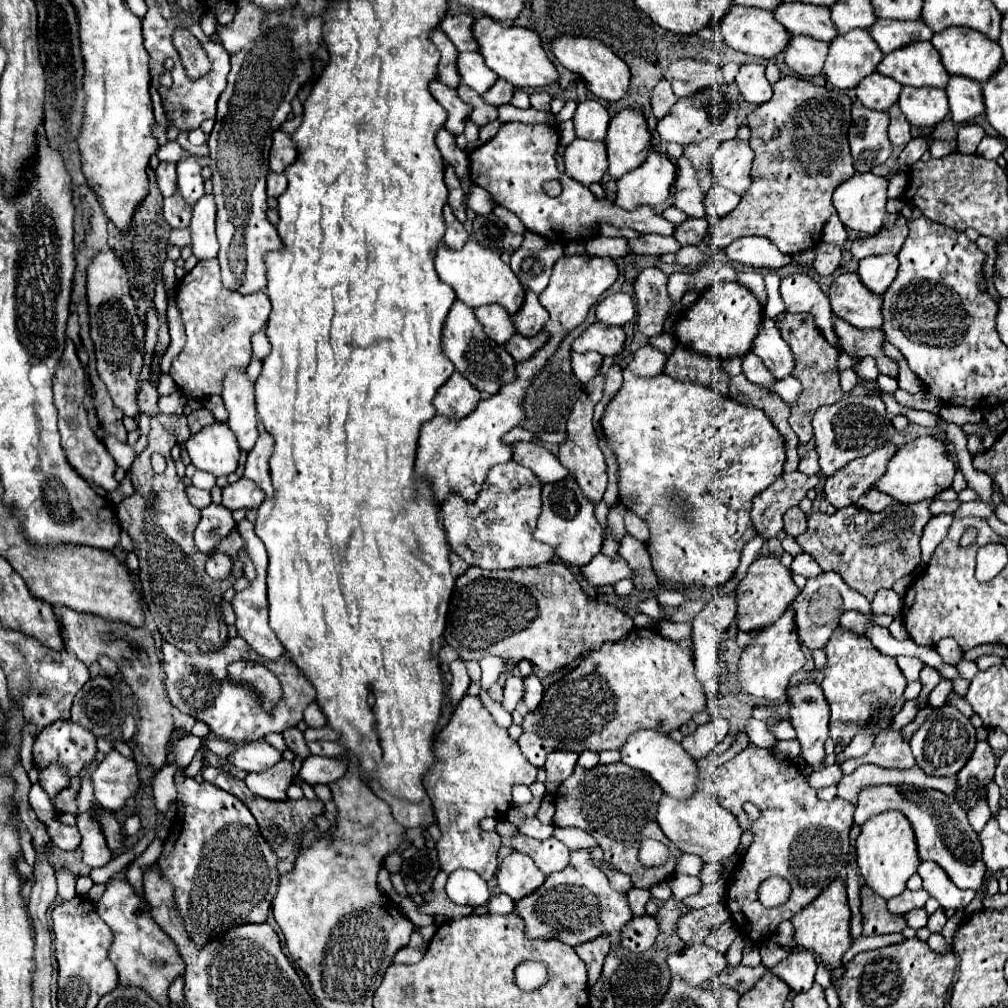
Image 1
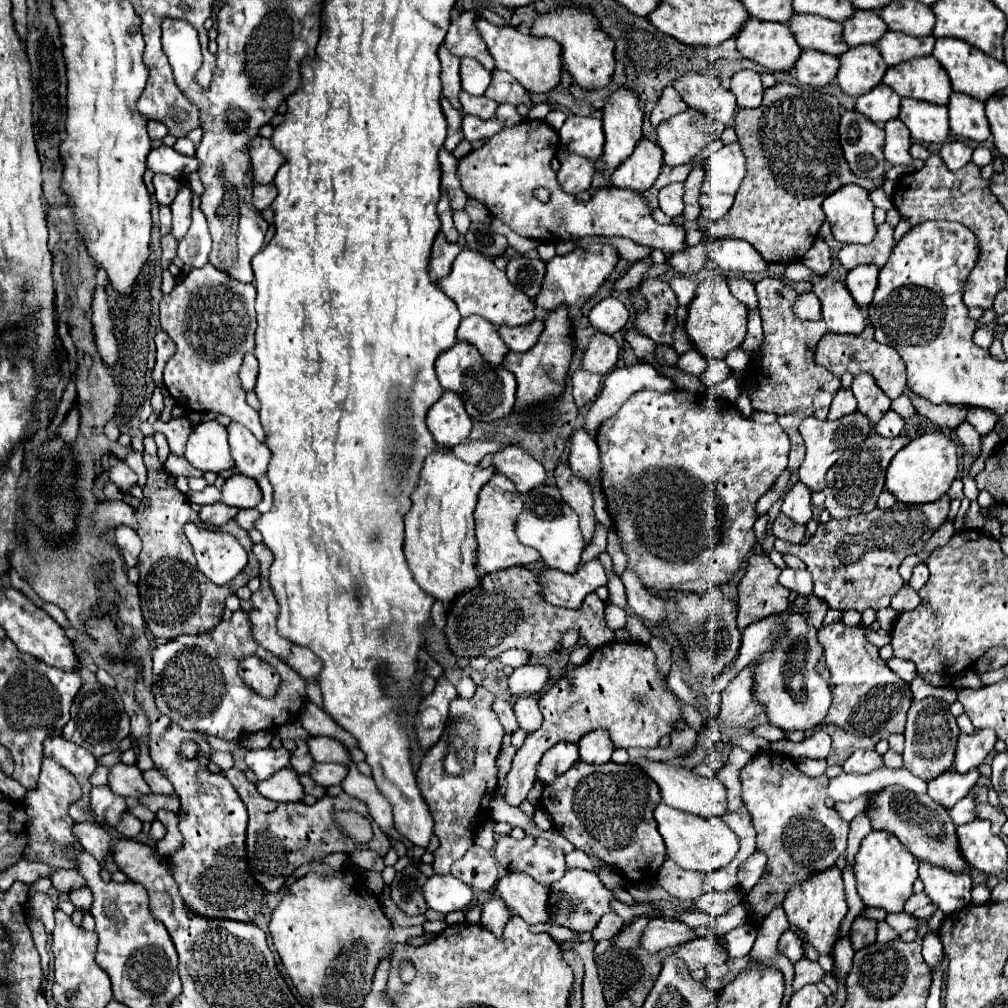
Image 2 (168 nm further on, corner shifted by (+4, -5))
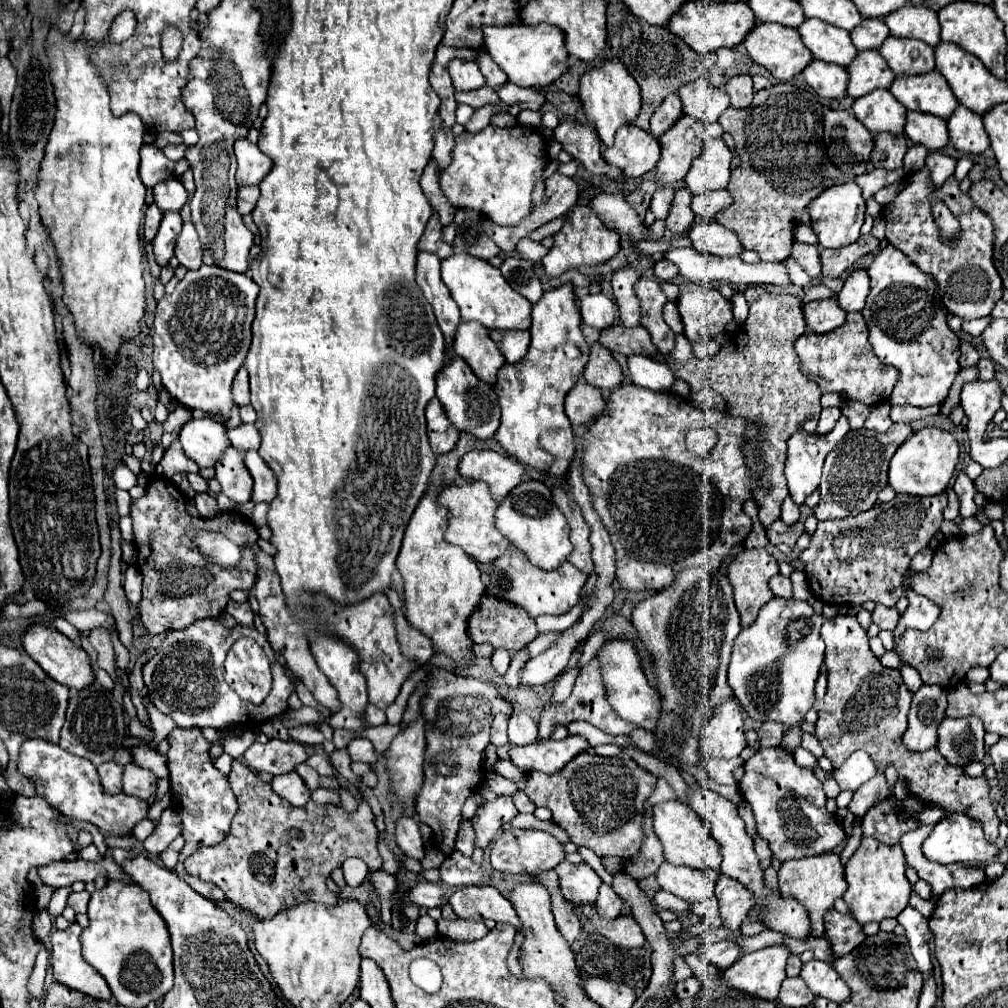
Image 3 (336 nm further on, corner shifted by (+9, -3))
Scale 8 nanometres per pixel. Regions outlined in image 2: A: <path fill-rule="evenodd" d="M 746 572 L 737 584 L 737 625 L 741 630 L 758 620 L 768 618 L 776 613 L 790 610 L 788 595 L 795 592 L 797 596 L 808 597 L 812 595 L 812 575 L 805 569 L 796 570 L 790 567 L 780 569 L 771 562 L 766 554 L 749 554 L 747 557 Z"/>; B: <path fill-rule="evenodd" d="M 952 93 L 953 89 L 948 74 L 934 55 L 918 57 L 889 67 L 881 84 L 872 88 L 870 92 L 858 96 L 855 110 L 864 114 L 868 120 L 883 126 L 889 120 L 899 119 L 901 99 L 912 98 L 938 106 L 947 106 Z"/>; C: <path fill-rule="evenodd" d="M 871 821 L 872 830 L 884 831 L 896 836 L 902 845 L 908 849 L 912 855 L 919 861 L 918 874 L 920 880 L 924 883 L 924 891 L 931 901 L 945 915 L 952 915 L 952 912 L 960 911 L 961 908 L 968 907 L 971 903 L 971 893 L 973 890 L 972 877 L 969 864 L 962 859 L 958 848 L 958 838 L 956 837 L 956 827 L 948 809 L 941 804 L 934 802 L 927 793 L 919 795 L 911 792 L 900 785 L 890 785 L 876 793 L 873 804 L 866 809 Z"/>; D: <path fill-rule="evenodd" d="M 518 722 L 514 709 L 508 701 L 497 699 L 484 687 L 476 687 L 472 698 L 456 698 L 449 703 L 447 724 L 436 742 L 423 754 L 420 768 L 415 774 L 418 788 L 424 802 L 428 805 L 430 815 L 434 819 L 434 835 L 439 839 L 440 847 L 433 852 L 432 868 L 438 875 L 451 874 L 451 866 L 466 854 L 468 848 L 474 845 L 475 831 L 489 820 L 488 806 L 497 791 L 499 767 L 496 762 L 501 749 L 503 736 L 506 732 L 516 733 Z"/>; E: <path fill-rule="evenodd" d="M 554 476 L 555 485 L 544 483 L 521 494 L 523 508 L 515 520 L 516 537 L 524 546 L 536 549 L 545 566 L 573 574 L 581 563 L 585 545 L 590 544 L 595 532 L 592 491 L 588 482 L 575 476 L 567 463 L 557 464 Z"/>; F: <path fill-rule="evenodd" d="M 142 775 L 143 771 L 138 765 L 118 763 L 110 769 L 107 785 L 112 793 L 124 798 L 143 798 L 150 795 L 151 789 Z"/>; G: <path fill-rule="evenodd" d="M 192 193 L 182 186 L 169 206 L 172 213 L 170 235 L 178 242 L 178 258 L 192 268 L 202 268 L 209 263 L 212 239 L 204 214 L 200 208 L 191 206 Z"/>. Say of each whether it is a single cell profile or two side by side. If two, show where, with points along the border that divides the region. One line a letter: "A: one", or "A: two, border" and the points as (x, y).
A: two, border (781, 569), (777, 581), (791, 591)
B: two, border (882, 83), (891, 87), (901, 98)
C: two, border (919, 861), (924, 860), (953, 871), (969, 873)
D: two, border (497, 699), (492, 703), (492, 709), (505, 732)
E: two, border (555, 485), (561, 497), (577, 516), (578, 526), (585, 544)
F: one
G: two, border (192, 208), (190, 211), (189, 227), (178, 242)

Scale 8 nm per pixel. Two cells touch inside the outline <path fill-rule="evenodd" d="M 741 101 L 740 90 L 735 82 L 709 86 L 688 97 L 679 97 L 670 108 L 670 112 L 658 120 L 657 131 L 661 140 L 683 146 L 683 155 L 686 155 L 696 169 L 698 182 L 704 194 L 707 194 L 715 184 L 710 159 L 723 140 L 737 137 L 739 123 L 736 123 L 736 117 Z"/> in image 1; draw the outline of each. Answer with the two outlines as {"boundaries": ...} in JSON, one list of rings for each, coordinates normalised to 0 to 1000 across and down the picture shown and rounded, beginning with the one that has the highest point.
{"boundaries":[[[[729,81],[703,85],[683,96],[674,96],[658,118],[653,119],[652,130],[657,140],[674,142],[675,145],[696,141],[705,136],[725,139],[731,136],[730,122],[734,101],[734,89]]],[[[705,136],[696,141],[678,145],[678,154],[681,154],[681,157],[687,161],[687,165],[690,168],[692,181],[698,192],[701,192],[709,183],[706,168],[704,168],[704,158],[708,155],[715,141],[713,136]]]]}

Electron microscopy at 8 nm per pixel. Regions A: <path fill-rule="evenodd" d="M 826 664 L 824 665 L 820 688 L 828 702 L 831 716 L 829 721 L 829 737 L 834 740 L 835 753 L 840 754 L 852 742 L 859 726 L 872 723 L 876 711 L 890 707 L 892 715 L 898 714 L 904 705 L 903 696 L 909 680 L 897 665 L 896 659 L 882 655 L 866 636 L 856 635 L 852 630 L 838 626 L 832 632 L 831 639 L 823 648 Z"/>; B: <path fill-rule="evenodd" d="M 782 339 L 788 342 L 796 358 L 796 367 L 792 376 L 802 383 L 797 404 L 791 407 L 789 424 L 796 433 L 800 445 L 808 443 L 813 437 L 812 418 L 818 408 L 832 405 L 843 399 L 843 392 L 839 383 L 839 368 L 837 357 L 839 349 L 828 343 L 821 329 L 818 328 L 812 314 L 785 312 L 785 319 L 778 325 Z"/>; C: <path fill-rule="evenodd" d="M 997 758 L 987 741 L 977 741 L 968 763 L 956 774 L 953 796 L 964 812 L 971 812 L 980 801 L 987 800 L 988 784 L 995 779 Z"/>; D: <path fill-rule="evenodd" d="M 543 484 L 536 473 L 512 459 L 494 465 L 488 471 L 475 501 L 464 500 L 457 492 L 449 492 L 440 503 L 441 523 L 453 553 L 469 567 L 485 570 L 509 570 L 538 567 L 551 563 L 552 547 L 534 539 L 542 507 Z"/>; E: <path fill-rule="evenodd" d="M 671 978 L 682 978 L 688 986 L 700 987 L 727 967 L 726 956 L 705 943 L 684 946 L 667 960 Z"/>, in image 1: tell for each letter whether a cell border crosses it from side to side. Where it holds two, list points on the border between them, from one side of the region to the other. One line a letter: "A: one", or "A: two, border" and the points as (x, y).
A: one
B: one
C: one
D: one
E: one

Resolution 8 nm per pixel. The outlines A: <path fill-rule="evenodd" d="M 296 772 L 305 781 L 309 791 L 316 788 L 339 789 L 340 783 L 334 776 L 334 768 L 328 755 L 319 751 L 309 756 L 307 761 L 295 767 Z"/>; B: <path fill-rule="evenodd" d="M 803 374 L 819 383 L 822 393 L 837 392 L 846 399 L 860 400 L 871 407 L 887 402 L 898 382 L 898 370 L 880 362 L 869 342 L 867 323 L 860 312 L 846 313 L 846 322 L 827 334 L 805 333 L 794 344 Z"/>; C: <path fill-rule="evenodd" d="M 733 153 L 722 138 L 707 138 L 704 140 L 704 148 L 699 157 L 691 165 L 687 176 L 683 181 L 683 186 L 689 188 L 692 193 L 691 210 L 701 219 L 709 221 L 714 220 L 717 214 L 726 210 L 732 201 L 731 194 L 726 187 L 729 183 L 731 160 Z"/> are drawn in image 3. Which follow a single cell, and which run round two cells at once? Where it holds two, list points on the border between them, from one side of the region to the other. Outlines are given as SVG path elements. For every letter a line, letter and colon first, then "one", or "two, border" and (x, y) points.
A: two, border (306, 763), (321, 775), (334, 776)
B: one
C: two, border (725, 189), (719, 188), (692, 195)

